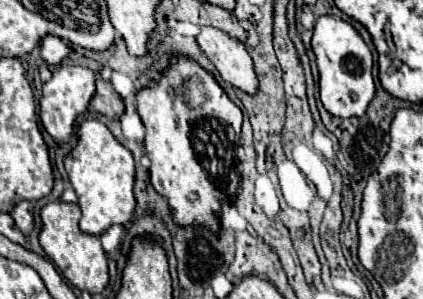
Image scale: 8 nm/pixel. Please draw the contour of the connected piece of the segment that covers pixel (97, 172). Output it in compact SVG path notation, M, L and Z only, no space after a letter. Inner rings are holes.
M84 119L78 125L78 143L66 155L64 169L78 195L78 205L82 209L80 229L90 235L100 235L114 223L126 223L134 211L134 159L132 153L108 131L108 127L98 119Z

